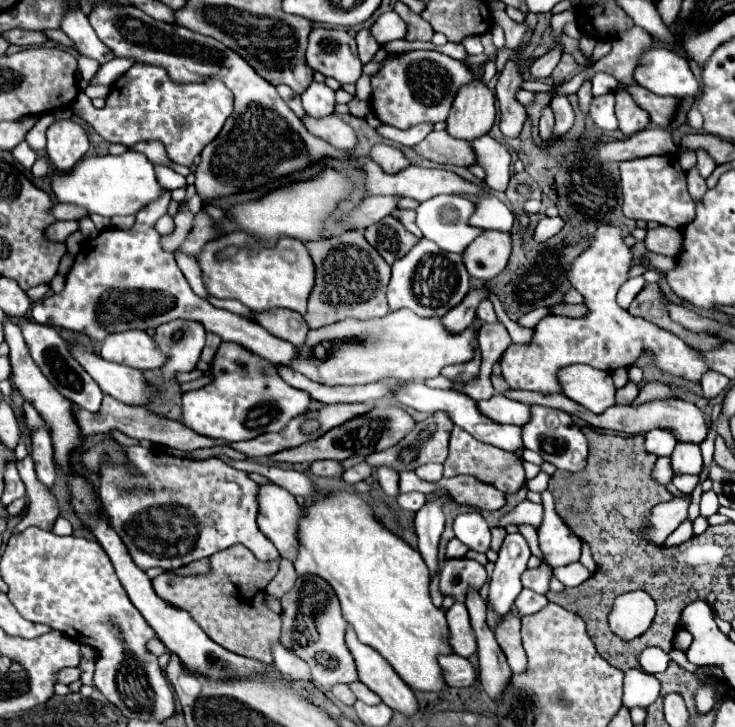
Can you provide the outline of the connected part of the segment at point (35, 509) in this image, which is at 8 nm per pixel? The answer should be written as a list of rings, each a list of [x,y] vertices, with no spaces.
[[[30,456],[16,462],[16,468],[24,482],[29,506],[26,514],[16,526],[14,534],[24,531],[26,528],[36,526],[42,530],[52,530],[56,518],[58,518],[58,502],[54,494],[36,478],[34,462]]]

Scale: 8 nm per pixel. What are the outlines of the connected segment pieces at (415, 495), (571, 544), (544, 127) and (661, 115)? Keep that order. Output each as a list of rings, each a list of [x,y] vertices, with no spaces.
[[[410,492],[400,494],[400,498],[397,499],[398,504],[404,508],[404,510],[410,510],[410,512],[416,512],[424,502],[426,502],[426,496],[422,492]]]
[[[548,490],[542,492],[542,506],[544,520],[538,528],[538,542],[544,554],[544,562],[552,568],[558,568],[580,560],[582,540],[564,524],[564,520],[560,520],[554,510],[554,498]]]
[[[546,106],[546,108],[542,108],[542,118],[540,118],[540,138],[544,142],[552,140],[552,128],[554,128],[554,114]]]
[[[632,86],[632,88],[628,88],[628,92],[636,100],[636,104],[642,106],[650,114],[650,120],[656,126],[668,128],[668,124],[672,124],[672,116],[676,116],[676,108],[680,108],[678,98],[658,96],[658,94],[652,94],[650,90],[646,90],[642,86]]]

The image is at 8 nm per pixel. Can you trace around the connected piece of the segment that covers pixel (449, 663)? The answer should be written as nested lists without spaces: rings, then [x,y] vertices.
[[[450,654],[450,656],[440,656],[438,662],[444,670],[444,678],[446,678],[448,686],[460,688],[460,686],[472,686],[474,684],[476,670],[468,658]]]

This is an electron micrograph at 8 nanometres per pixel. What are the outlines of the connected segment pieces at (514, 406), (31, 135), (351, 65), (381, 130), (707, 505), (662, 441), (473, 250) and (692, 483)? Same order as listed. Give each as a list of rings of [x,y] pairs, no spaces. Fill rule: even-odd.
[[[494,394],[488,400],[480,400],[478,410],[482,416],[488,416],[490,420],[496,420],[500,424],[522,426],[530,418],[530,406],[528,404],[504,398],[502,394]]]
[[[44,114],[44,116],[28,130],[26,142],[30,144],[30,148],[32,148],[34,152],[38,152],[38,154],[44,152],[44,148],[46,148],[46,128],[48,128],[52,122],[54,122],[54,116],[52,116],[52,114]]]
[[[314,28],[308,36],[306,60],[312,70],[322,72],[324,76],[332,76],[340,84],[354,84],[362,74],[356,40],[346,30]]]
[[[420,124],[420,126],[414,126],[410,130],[396,130],[392,126],[378,126],[376,132],[392,142],[398,142],[398,144],[404,144],[404,146],[414,146],[418,142],[422,142],[428,132],[432,130],[432,124]]]
[[[709,490],[704,492],[701,496],[699,508],[700,515],[704,517],[710,517],[717,513],[719,507],[718,496],[714,491]]]
[[[650,430],[646,434],[646,450],[656,456],[670,456],[676,446],[676,438],[668,430]]]
[[[488,230],[464,250],[462,260],[470,276],[480,280],[492,280],[504,270],[506,256],[510,256],[510,252],[512,232]]]
[[[681,474],[674,475],[674,478],[672,478],[672,484],[674,484],[680,492],[692,492],[699,481],[699,475]]]

